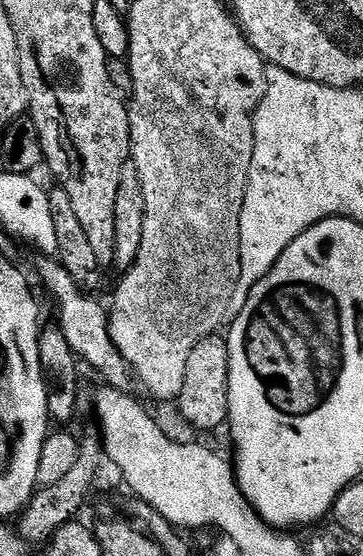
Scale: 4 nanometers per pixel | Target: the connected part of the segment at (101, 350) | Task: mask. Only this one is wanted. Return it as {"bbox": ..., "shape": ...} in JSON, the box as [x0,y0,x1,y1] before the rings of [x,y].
{"bbox":[39,257,134,392],"shape":[[[44,257],[39,260],[40,279],[44,287],[60,299],[60,320],[58,326],[60,332],[66,337],[70,349],[76,354],[77,360],[89,363],[98,374],[104,378],[103,382],[116,391],[127,392],[128,386],[133,386],[134,377],[131,368],[118,353],[108,333],[108,311],[96,299],[91,299],[89,292],[76,284],[74,277],[66,273],[66,269],[55,258]]]}

